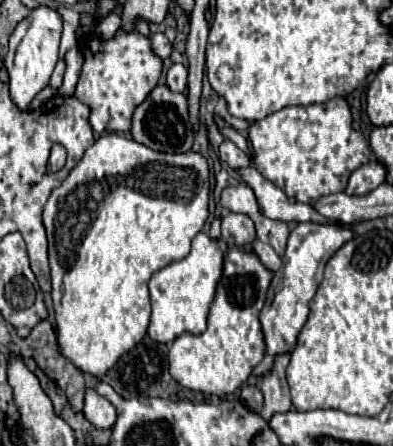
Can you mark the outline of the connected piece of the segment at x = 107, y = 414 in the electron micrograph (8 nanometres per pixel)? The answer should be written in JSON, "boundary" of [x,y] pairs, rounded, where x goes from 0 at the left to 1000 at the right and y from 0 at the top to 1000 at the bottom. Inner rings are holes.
{"boundary":[[[219,872],[209,922],[214,922],[219,939],[234,953],[244,953],[249,962],[275,962],[295,944],[295,917],[285,913],[285,904],[275,904],[275,895],[254,890],[239,872]]]}

